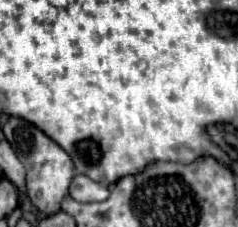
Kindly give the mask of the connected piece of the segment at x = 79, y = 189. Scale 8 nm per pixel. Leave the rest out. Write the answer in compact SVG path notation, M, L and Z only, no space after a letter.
M75 174L69 186L69 196L77 202L101 202L109 196L109 188L99 182L93 182L85 174Z

